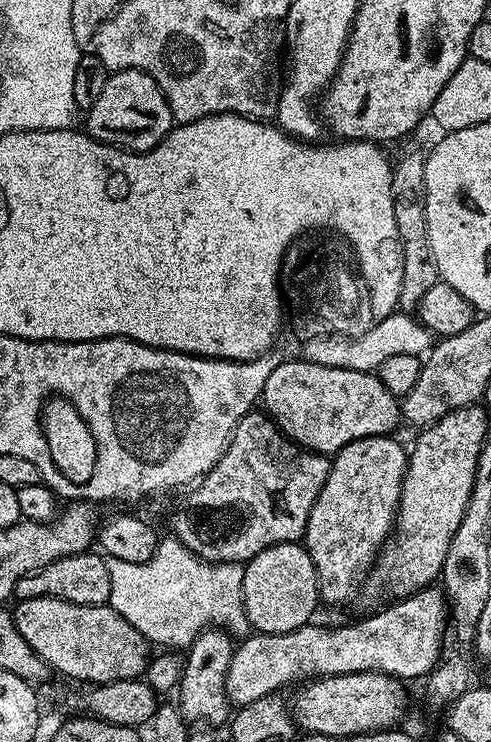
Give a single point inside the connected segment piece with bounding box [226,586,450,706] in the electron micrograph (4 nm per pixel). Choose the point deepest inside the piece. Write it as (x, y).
(405, 640)

